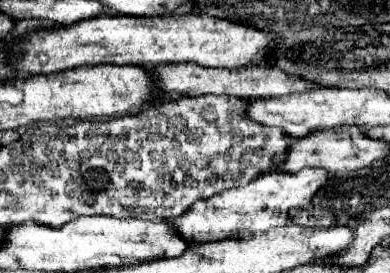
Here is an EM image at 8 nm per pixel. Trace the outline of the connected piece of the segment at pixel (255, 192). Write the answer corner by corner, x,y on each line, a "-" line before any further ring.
305,168
299,172
265,172
265,176
259,176
253,180
253,184
231,188
229,192
221,192
213,196
207,202
193,204
185,216
179,216
173,226
185,240
191,242
215,242
215,240
227,240
227,238
239,238
239,230
251,230
251,232
267,232
269,228
285,226
289,218
291,208
305,210
313,196
329,182
329,176
323,168

